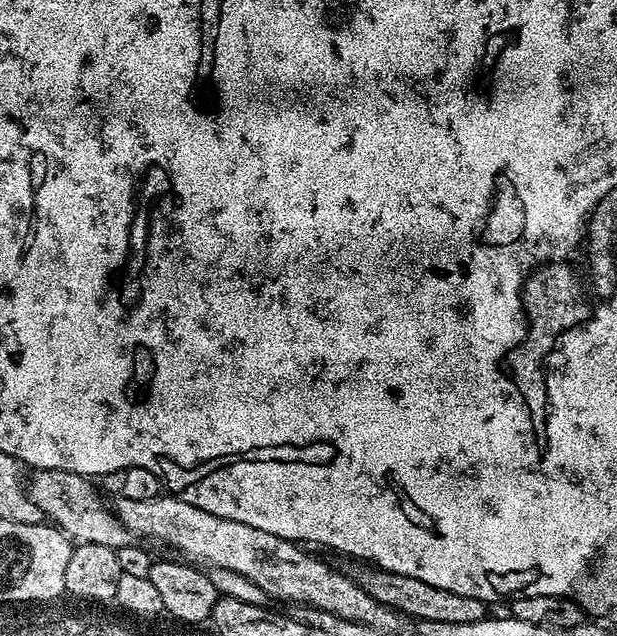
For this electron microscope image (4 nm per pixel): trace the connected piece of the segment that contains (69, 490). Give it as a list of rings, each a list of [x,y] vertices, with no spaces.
[[[62,469],[33,470],[26,483],[28,496],[55,526],[76,543],[93,543],[107,547],[124,547],[130,542],[130,532],[120,523],[111,506],[100,500],[97,484],[87,475]]]

